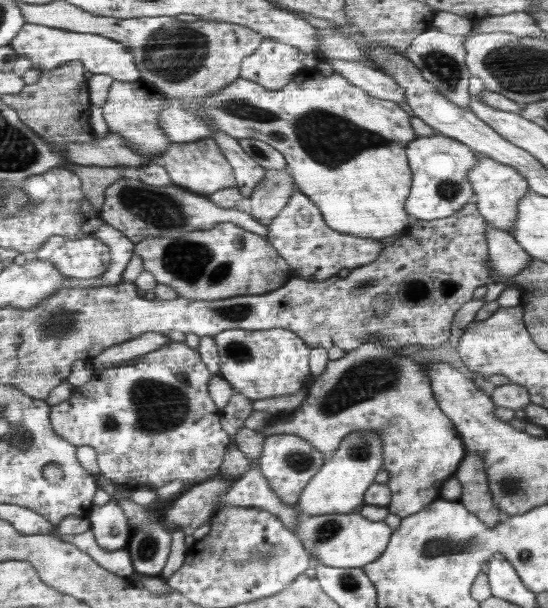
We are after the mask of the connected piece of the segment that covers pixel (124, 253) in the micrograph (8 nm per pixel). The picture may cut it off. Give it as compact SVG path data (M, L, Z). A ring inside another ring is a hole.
M103 223L99 230L94 233L94 237L102 241L110 250L109 271L101 275L101 279L104 281L102 285L116 285L122 282L121 277L134 254L135 243L108 223Z

